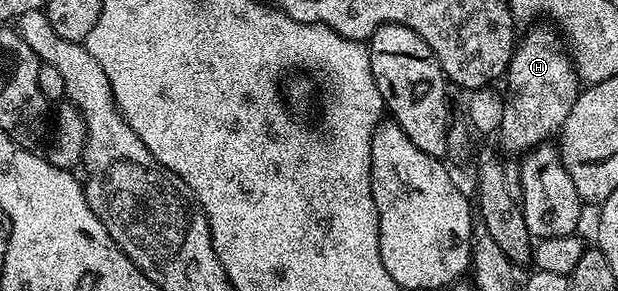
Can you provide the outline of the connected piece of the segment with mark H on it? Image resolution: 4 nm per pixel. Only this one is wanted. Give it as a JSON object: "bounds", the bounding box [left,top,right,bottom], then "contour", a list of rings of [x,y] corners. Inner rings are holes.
{"bounds":[499,25,579,152],"contour":[[[548,25],[537,26],[516,43],[509,69],[504,75],[503,122],[499,131],[501,146],[505,150],[528,152],[534,146],[548,143],[558,133],[571,112],[579,93],[579,79],[572,61],[563,49],[556,29]]]}

